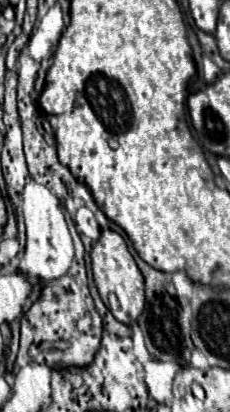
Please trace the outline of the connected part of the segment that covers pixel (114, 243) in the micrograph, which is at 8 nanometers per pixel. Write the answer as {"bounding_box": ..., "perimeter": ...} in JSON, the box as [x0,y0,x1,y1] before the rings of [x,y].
{"bounding_box":[90,228,144,324],"perimeter":[[[104,228],[100,238],[92,244],[90,256],[92,256],[94,282],[100,292],[102,302],[110,308],[110,312],[116,316],[116,320],[120,320],[124,324],[132,324],[144,308],[144,278],[142,278],[132,254],[128,252],[126,240],[118,232]]]}

